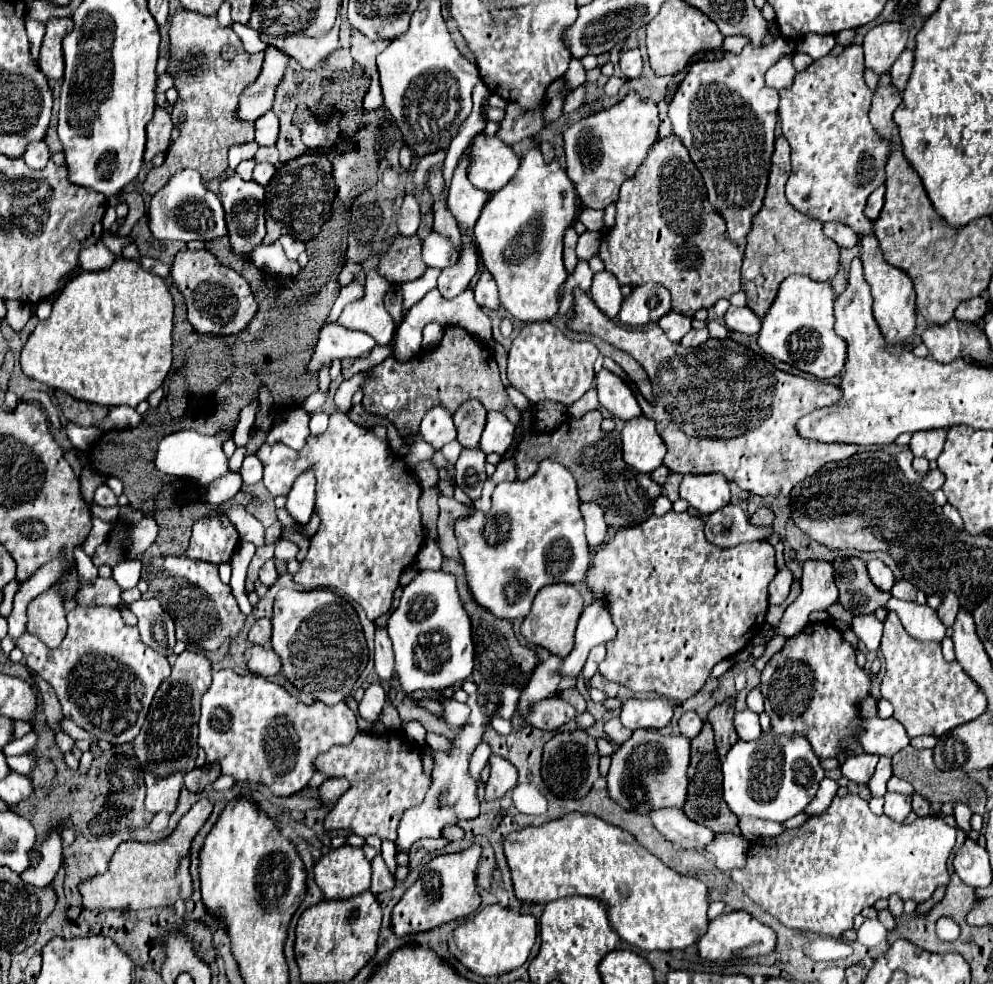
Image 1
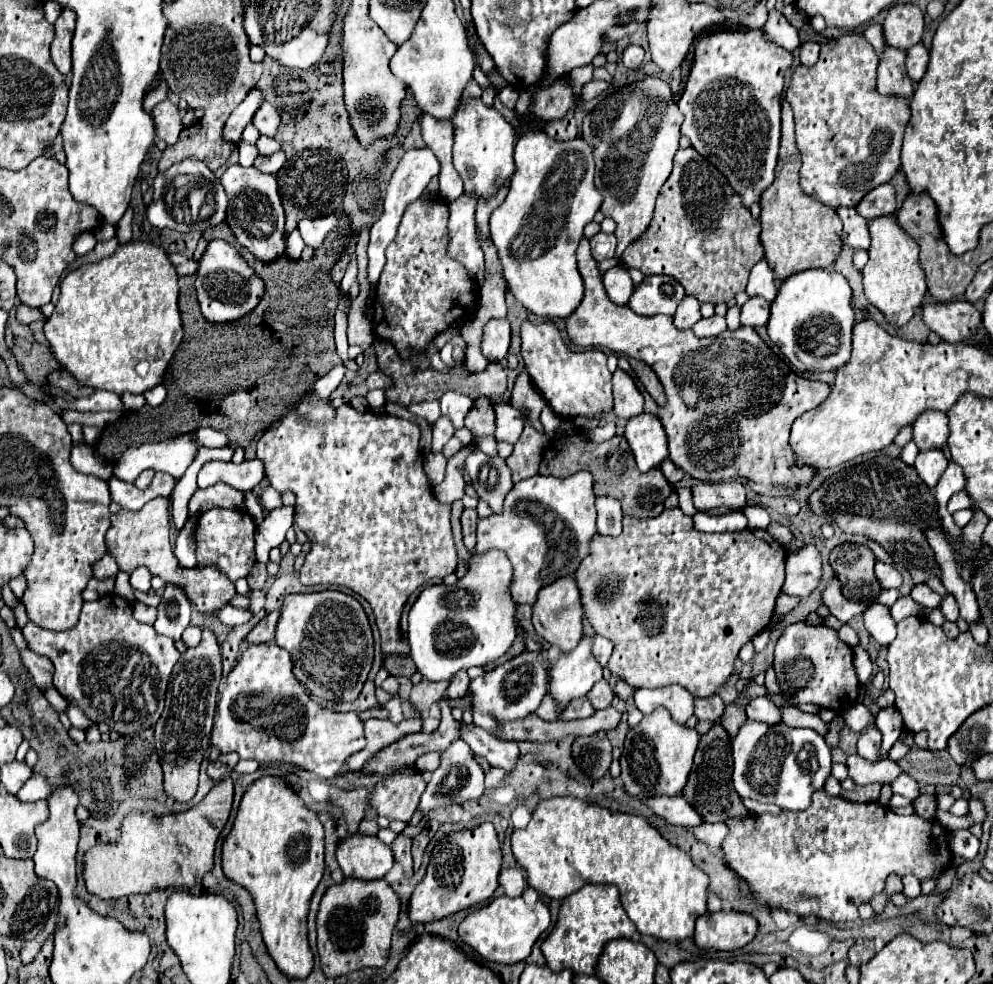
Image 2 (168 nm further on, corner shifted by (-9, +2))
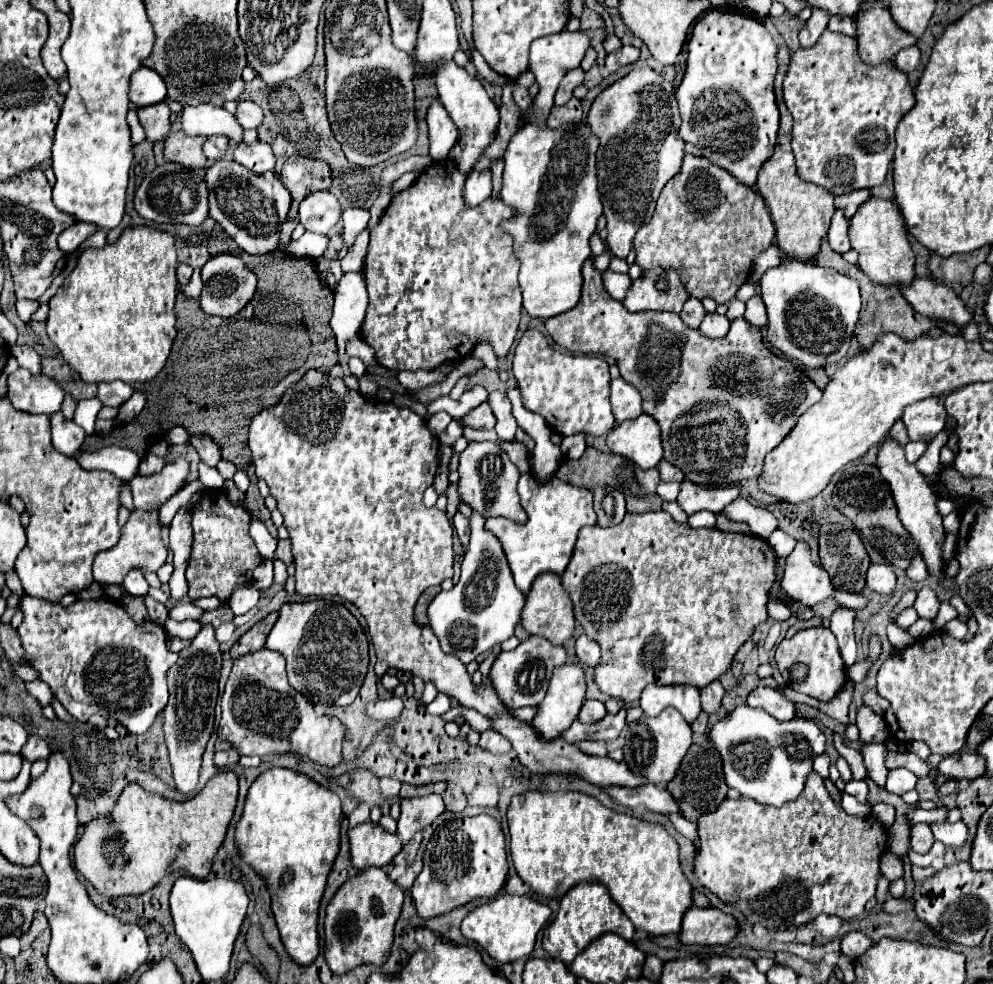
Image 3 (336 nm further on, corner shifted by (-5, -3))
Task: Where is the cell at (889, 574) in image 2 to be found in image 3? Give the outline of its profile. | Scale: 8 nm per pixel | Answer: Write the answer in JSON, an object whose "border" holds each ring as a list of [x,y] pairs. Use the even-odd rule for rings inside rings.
{"border":[[[870,564],[866,572],[866,586],[878,594],[892,594],[896,586],[896,576],[884,564]]]}

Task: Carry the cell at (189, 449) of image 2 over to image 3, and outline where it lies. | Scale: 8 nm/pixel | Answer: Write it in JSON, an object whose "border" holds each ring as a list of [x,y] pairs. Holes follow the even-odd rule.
{"border":[[[106,446],[96,452],[80,450],[76,460],[84,470],[108,470],[122,480],[132,480],[140,464],[140,458],[136,452],[120,446]]]}

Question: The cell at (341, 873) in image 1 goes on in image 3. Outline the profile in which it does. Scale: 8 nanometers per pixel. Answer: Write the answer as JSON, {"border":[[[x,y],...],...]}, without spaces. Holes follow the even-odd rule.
{"border":[[[362,822],[350,828],[350,854],[352,864],[358,870],[366,868],[382,868],[394,860],[394,856],[402,850],[402,842],[398,834],[386,832],[376,822]]]}

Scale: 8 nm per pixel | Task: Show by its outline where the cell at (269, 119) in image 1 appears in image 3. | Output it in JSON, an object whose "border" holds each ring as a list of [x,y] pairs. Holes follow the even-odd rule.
{"border":[[[240,100],[234,118],[242,128],[258,128],[262,124],[262,108],[250,100]]]}

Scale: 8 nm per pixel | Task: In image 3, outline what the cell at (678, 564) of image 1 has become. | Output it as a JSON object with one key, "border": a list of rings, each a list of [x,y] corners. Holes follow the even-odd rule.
{"border":[[[628,512],[620,524],[610,526],[610,528],[602,528],[598,524],[584,526],[578,534],[572,560],[566,568],[566,572],[562,574],[562,586],[574,602],[576,620],[582,624],[584,632],[600,644],[602,656],[600,656],[598,666],[594,668],[596,686],[604,694],[622,698],[628,704],[628,702],[638,702],[640,692],[648,684],[658,684],[658,686],[662,686],[662,684],[692,684],[696,688],[704,688],[710,682],[714,682],[716,678],[720,678],[720,674],[724,674],[730,668],[738,648],[750,638],[754,628],[768,618],[766,602],[770,596],[770,588],[774,584],[774,560],[776,560],[776,554],[764,538],[744,536],[744,534],[736,534],[736,532],[722,532],[718,528],[690,528],[688,524],[674,522],[674,518],[668,512],[646,512],[646,514],[630,514]]]}

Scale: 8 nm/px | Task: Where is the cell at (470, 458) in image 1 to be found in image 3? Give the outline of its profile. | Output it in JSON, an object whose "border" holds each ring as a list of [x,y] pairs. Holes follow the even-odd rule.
{"border":[[[470,442],[468,448],[460,454],[458,464],[458,494],[460,502],[468,504],[472,510],[482,514],[484,518],[490,516],[504,516],[514,522],[524,524],[526,512],[520,506],[520,498],[516,492],[516,484],[520,480],[520,470],[508,458],[508,454],[494,442]]]}

